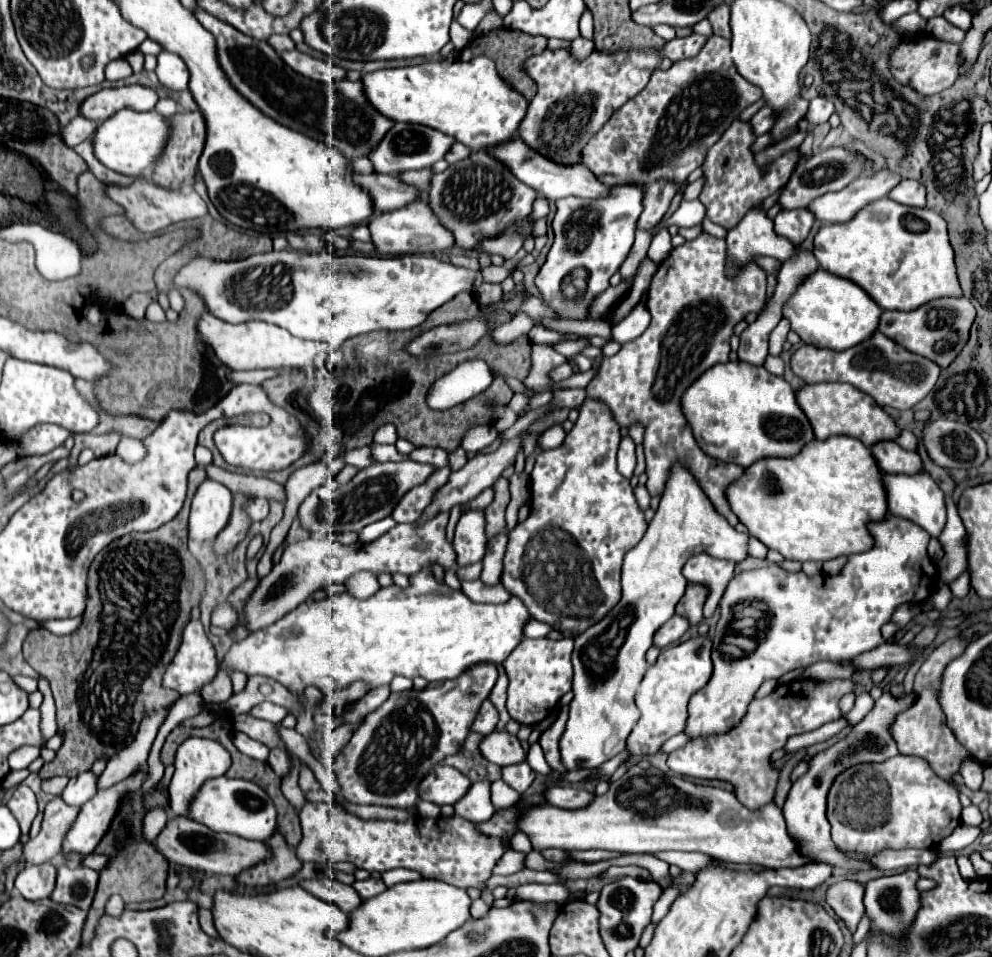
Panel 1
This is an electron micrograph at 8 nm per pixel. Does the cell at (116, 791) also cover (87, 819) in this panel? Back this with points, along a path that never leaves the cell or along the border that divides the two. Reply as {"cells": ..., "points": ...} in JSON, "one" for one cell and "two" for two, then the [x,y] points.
{"cells":"one","points":[[101,806]]}

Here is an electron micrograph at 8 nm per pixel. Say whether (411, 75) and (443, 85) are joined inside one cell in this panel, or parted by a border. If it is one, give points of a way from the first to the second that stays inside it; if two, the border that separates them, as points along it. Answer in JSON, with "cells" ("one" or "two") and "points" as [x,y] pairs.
{"cells":"one","points":[[430,89]]}

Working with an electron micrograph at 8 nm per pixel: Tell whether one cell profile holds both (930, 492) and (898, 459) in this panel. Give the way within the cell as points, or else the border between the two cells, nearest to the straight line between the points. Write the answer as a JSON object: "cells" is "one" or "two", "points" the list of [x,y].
{"cells":"two","points":[[884,473],[917,476],[919,475],[919,473],[925,472]]}

